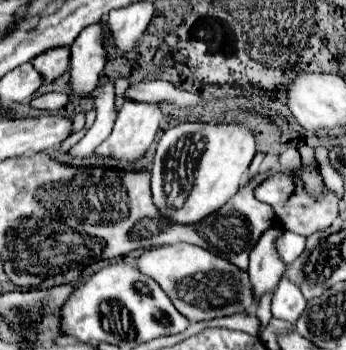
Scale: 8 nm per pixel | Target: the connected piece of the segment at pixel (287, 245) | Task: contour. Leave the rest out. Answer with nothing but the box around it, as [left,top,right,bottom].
[276,232,306,264]

